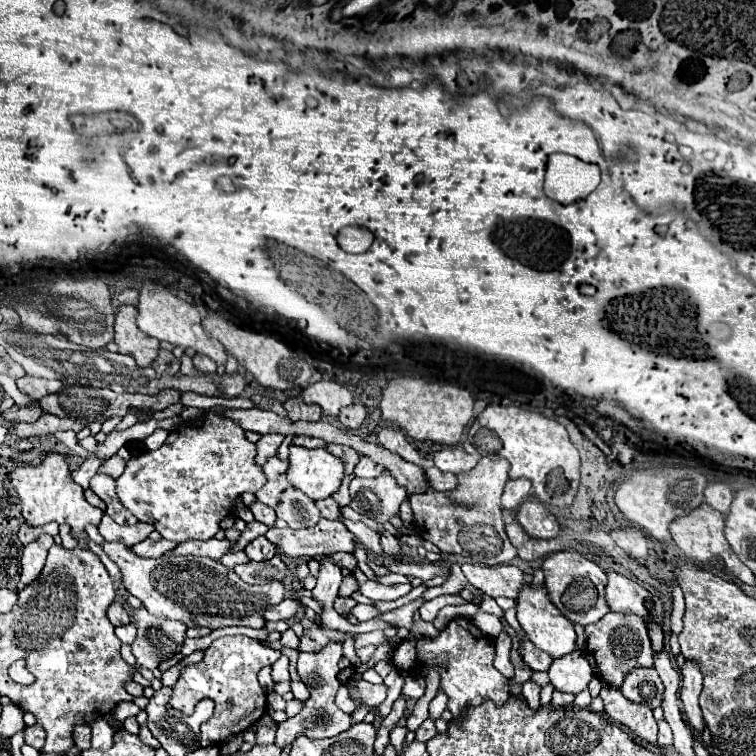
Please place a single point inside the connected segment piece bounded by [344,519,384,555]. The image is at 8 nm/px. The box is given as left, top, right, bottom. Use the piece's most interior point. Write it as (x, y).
(370, 539)

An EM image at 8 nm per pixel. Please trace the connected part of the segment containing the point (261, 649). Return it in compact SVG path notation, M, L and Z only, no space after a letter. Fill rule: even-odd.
M234 635L234 637L218 637L212 641L212 645L206 649L206 655L200 663L184 667L178 683L174 685L174 693L170 697L170 705L184 715L192 715L194 705L210 697L216 703L214 715L208 723L202 723L202 747L224 743L228 737L238 735L252 727L264 713L266 713L266 693L260 687L256 673L272 665L282 653L268 647L266 643L260 643L256 639L250 639L246 635Z

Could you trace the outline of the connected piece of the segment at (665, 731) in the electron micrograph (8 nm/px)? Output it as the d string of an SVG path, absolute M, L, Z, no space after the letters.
M666 721L658 723L658 745L662 745L662 747L672 745L672 731L670 731L670 725Z

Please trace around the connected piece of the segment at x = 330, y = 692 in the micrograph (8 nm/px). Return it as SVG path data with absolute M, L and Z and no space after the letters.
M336 641L328 643L320 653L300 653L298 673L300 673L304 685L308 687L310 697L304 703L304 709L296 717L290 717L290 719L286 719L284 723L278 725L274 745L278 745L280 749L288 747L288 745L294 743L294 739L298 735L306 735L313 740L334 737L334 735L346 731L352 725L352 717L348 713L344 713L340 707L336 707L336 703L334 703L336 691L340 687L340 681L338 681L338 673L340 673L338 661L340 661L340 657L342 657L342 643L336 643Z

